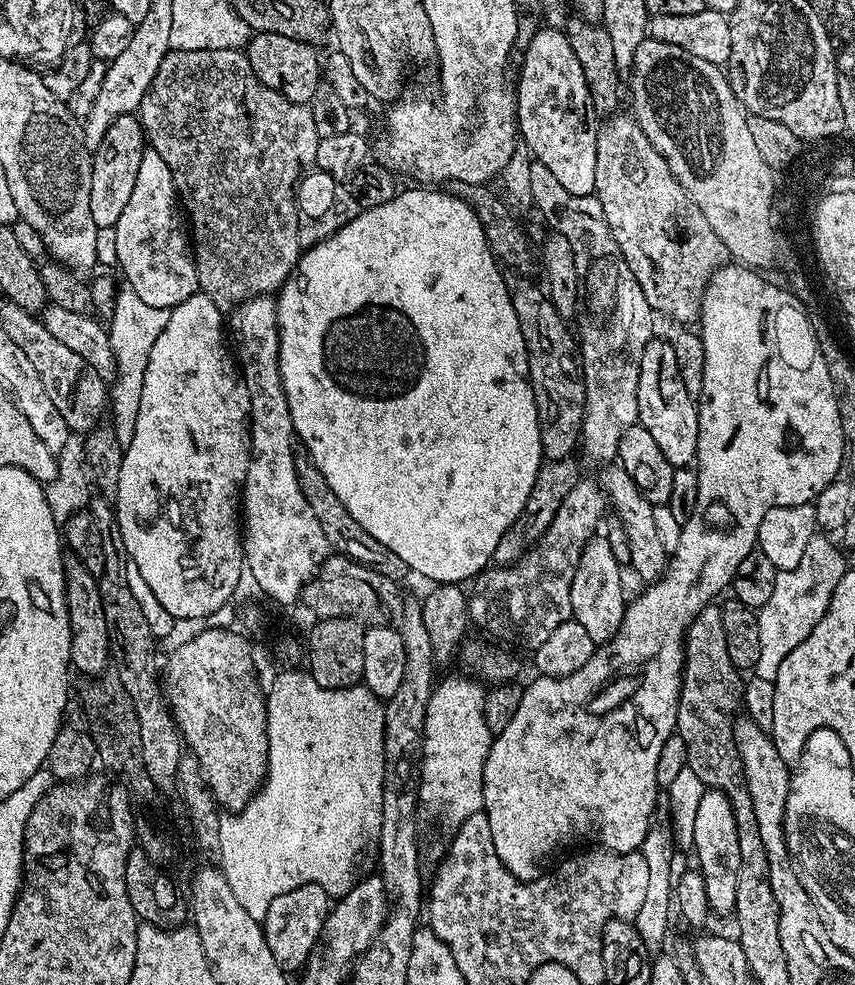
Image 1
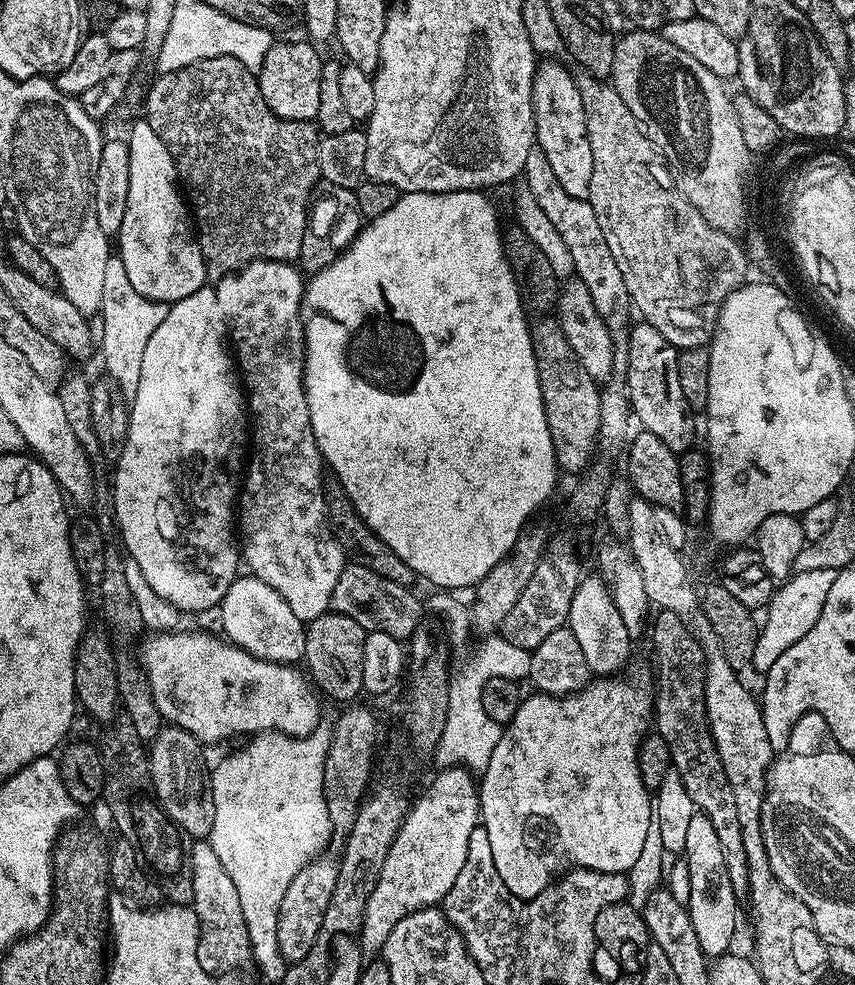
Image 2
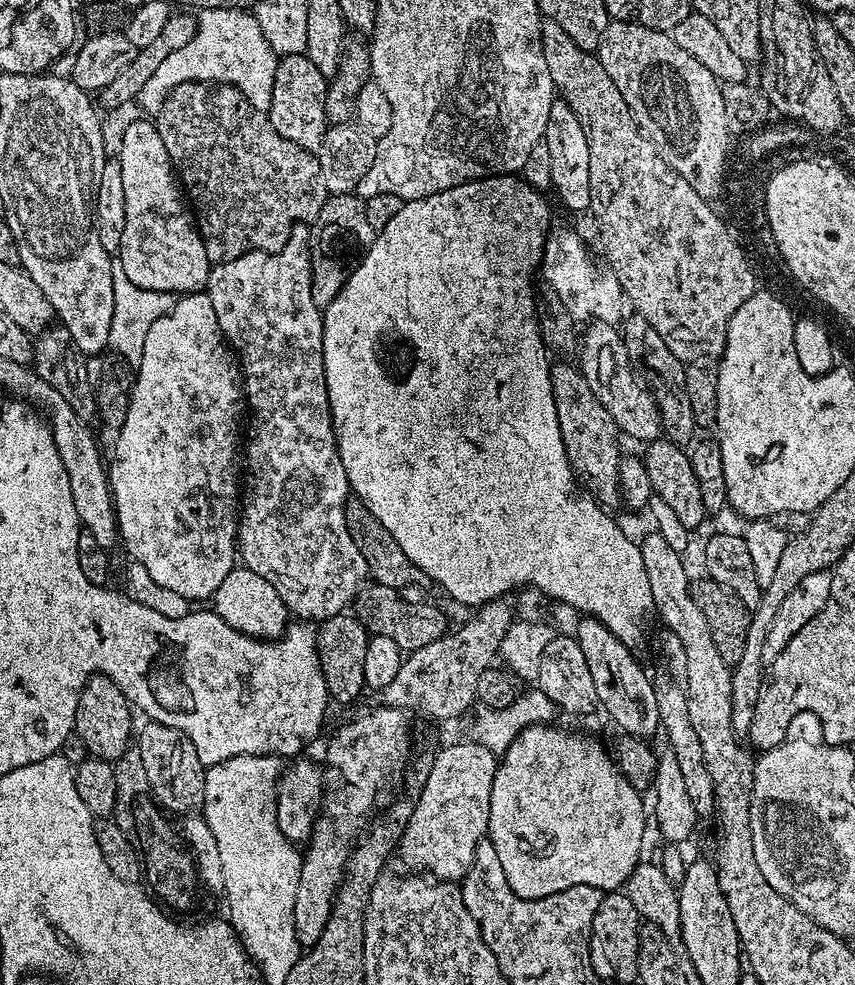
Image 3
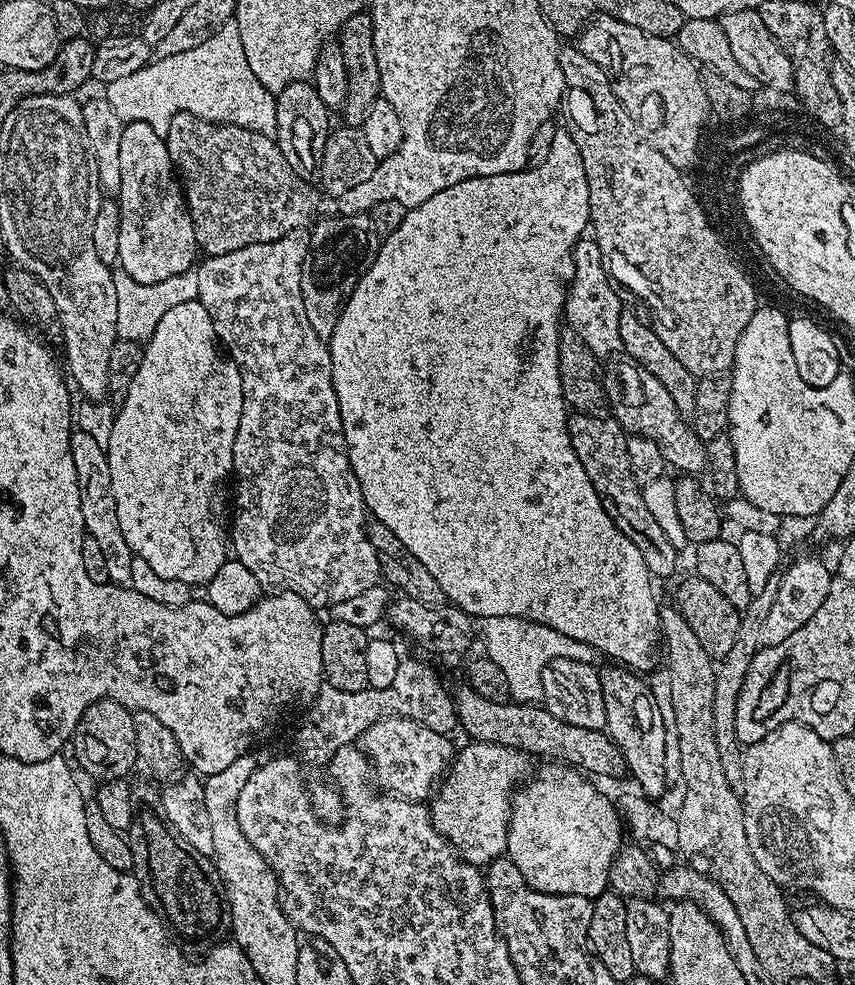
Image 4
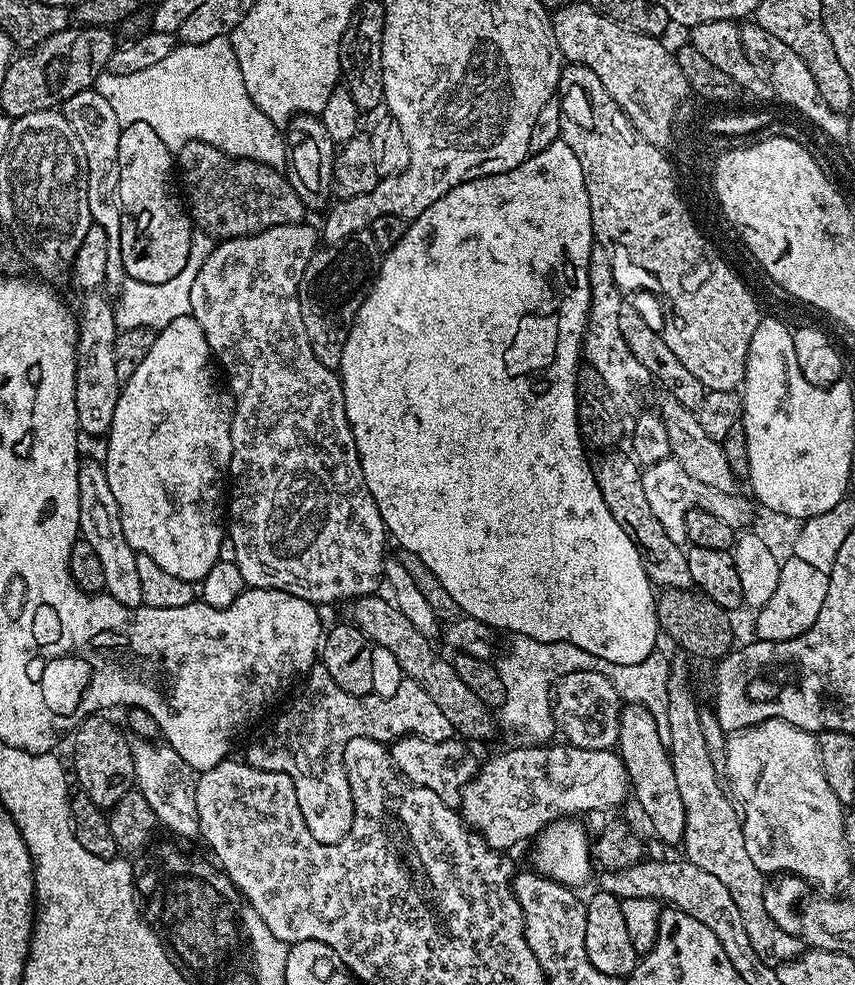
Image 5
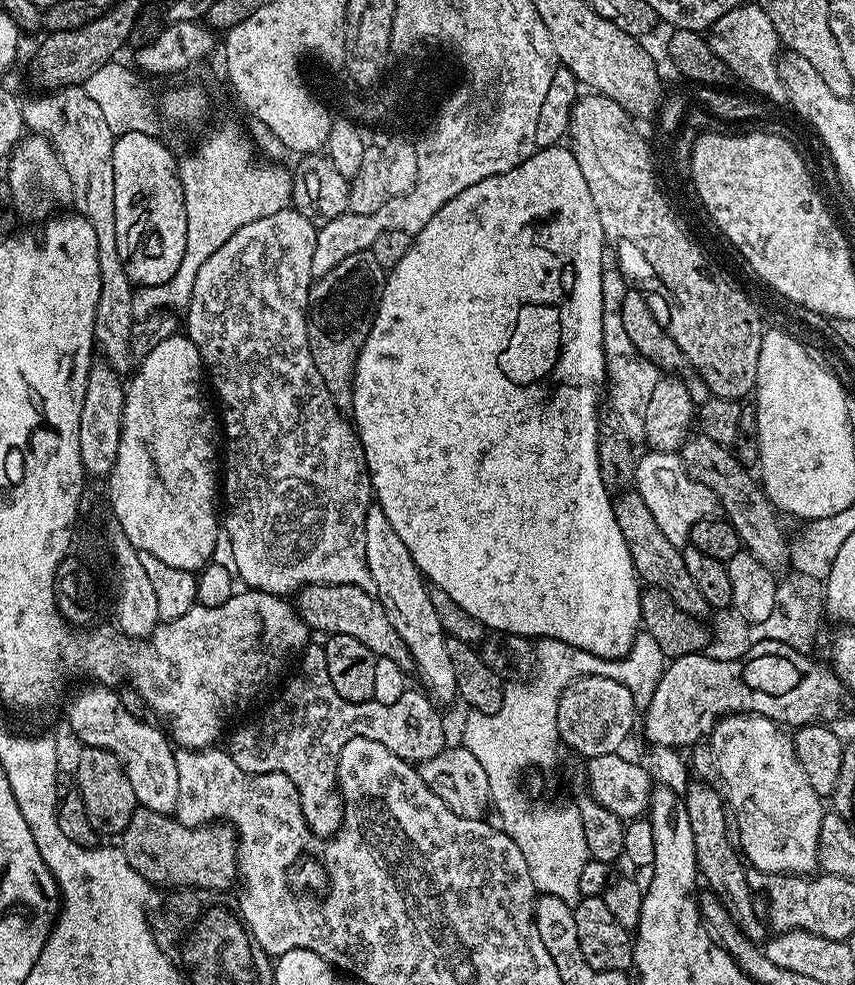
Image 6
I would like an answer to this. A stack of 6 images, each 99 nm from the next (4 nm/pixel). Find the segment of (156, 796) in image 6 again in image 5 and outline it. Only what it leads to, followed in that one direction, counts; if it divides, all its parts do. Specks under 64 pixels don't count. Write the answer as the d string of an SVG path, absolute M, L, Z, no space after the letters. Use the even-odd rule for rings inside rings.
M137 739L132 744L132 757L136 771L135 787L150 802L157 821L180 836L200 836L198 810L195 808L197 777L194 769L167 742Z

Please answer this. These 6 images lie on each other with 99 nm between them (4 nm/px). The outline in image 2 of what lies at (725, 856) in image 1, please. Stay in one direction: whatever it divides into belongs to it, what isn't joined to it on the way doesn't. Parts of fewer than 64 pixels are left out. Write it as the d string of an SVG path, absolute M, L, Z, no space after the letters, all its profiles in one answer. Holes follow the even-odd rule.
M696 814L687 829L686 858L688 858L688 899L687 910L699 934L702 950L712 958L721 955L736 932L736 900L738 894L732 889L728 873L728 862L722 852L720 832L712 825L707 814Z

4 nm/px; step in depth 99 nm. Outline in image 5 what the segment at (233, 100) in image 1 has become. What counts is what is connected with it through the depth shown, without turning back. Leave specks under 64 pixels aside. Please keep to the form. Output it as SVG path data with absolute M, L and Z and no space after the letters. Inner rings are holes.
M203 139L187 141L181 147L184 149L178 152L178 180L186 197L190 219L199 231L209 234L217 241L233 240L274 226L299 224L305 219L306 209L302 198L298 198L287 175L275 168L269 168L267 164L259 164L256 160L237 160L220 152L215 143L204 143Z

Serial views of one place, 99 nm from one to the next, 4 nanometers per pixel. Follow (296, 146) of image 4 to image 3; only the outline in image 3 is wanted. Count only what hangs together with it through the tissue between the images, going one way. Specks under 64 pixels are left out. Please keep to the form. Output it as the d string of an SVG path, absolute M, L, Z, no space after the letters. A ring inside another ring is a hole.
M303 52L298 54L290 54L289 56L279 57L276 61L276 73L274 74L274 94L270 98L270 102L266 106L268 113L268 121L274 126L274 130L278 130L278 134L282 134L282 138L290 138L290 142L294 142L298 146L302 146L306 151L315 153L320 143L323 142L324 132L330 127L326 118L326 90L328 89L329 77L322 74L322 70L318 70L318 66L314 66L314 62L310 62L310 58L305 56Z

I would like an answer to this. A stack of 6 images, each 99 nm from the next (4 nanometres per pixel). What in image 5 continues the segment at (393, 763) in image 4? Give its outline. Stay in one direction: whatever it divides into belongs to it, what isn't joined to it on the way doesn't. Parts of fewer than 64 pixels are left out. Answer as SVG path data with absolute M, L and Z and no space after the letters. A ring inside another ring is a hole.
M405 736L391 743L389 752L397 769L408 783L433 790L451 808L459 807L465 786L478 771L478 760L461 739L428 740L421 736Z

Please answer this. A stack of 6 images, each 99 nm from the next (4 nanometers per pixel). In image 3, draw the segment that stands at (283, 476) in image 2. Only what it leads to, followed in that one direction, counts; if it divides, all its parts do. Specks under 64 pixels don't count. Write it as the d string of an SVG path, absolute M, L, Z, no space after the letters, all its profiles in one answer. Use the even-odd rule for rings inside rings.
M296 224L282 250L277 252L247 252L233 260L227 260L221 264L212 264L206 291L210 302L214 302L214 314L218 318L220 333L230 345L231 351L238 357L238 363L242 369L242 387L246 397L246 412L252 417L246 420L246 436L248 432L248 444L252 447L252 473L248 481L242 484L242 503L238 508L238 556L243 567L254 570L254 574L262 574L278 594L282 594L282 602L288 607L289 613L298 615L308 622L328 620L332 616L341 615L344 608L353 603L357 592L360 591L368 576L366 558L354 546L354 538L350 538L350 530L346 530L346 518L344 517L344 503L350 499L350 489L346 470L342 466L342 458L336 452L336 436L332 426L332 411L328 405L328 391L326 390L326 374L324 373L324 359L322 358L322 330L324 318L322 309L314 306L314 294L312 293L312 253L310 251L310 228L307 224Z

